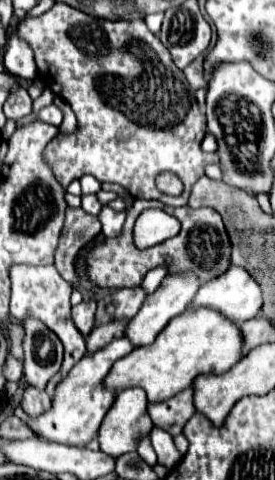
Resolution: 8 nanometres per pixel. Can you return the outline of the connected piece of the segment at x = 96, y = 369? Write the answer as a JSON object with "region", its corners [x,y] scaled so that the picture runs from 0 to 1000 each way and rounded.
{"region":[[[422,704],[371,729],[342,733],[342,742],[313,738],[305,750],[269,758],[262,775],[247,775],[247,783],[211,800],[204,825],[189,833],[189,850],[175,858],[109,875],[80,850],[58,850],[58,867],[80,871],[131,904],[153,904],[175,917],[196,917],[218,925],[255,925],[255,929],[313,929],[356,904],[371,871],[385,867],[385,858],[400,854],[400,846],[422,833],[422,817],[385,808],[378,788],[393,783],[415,754],[436,750],[444,742],[473,738],[480,729],[487,729],[487,717],[465,704]]]}

